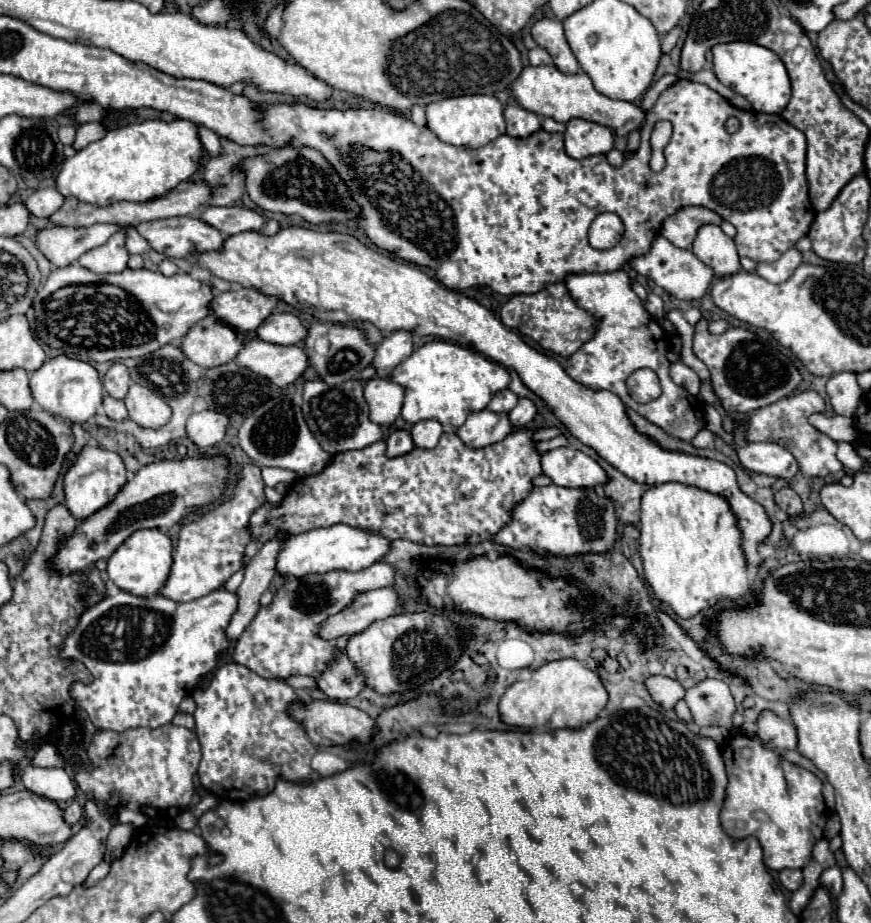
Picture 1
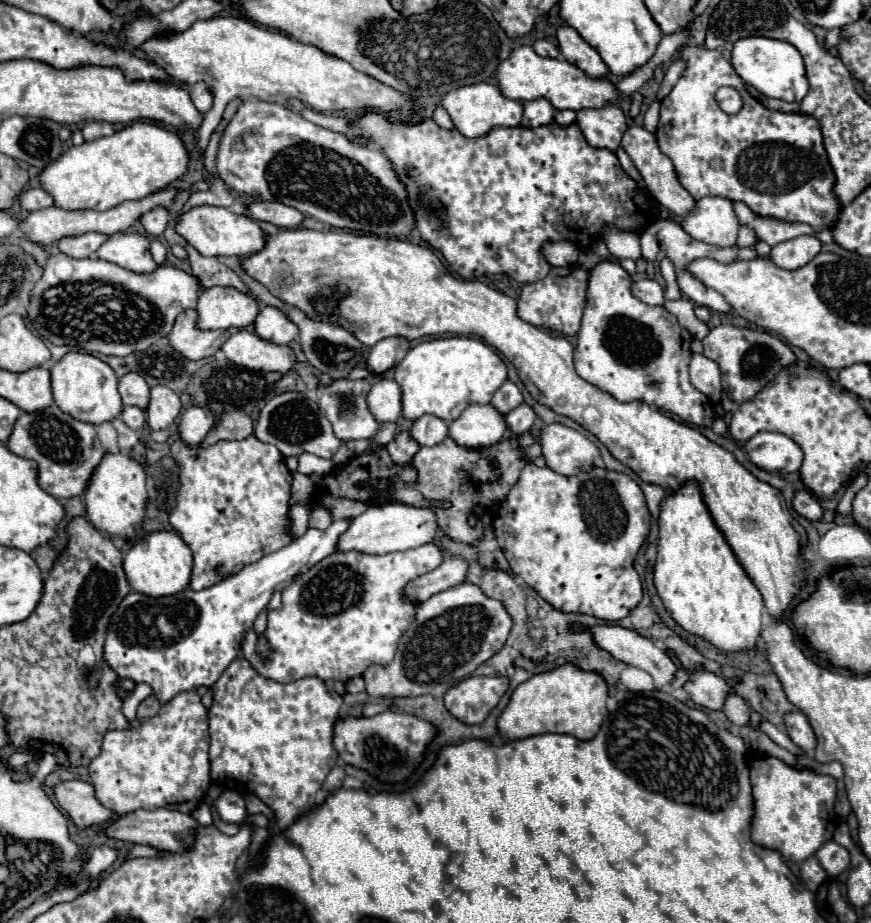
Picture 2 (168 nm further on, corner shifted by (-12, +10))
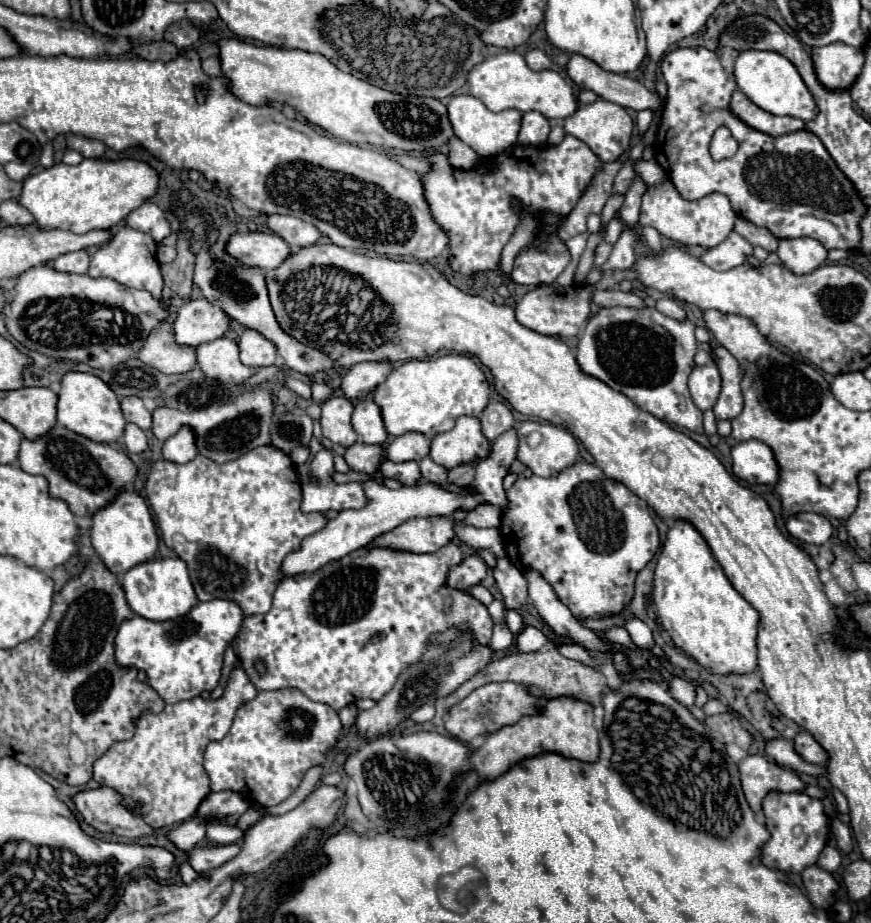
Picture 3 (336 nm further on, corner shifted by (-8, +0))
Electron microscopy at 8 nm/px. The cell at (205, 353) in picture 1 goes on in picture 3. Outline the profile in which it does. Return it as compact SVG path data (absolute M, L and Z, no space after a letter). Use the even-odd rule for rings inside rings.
M170 322L158 324L146 346L138 352L138 358L164 374L186 374L196 366L196 348L186 344L176 344L174 326Z

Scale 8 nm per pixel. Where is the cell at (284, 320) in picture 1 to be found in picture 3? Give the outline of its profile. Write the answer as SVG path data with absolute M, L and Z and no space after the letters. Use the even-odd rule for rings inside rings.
M246 328L244 334L240 336L238 346L240 346L240 358L246 366L260 368L260 366L276 364L278 360L276 344L266 336L262 336L258 330Z

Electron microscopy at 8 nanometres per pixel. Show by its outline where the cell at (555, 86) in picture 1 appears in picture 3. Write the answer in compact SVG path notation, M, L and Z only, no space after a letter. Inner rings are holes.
M514 50L486 58L486 62L482 62L482 66L476 66L470 72L468 94L480 98L494 112L502 112L508 108L514 108L520 112L538 110L548 120L554 120L554 118L564 120L578 110L578 100L574 96L574 88L566 82L566 78L560 72L556 72L556 70L534 72L528 68L524 56Z

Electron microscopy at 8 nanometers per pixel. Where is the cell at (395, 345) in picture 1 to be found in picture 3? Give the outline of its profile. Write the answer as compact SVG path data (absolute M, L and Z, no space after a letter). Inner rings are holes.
M380 360L380 362L360 362L356 366L352 366L344 380L342 380L342 390L346 394L346 398L356 400L360 398L360 394L370 394L376 390L378 384L382 384L388 374L392 372L388 360Z

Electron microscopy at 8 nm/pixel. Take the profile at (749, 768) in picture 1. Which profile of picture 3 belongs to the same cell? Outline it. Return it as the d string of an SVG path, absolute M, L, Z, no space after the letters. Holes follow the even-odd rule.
M768 792L762 800L764 824L770 840L762 846L762 864L782 872L800 874L806 866L816 864L822 848L828 842L828 816L824 814L822 800L810 798L804 792Z

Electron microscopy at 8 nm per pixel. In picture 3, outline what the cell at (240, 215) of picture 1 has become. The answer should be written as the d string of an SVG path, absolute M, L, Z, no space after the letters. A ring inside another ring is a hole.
M272 214L266 220L266 228L274 234L278 234L282 240L286 240L290 244L292 250L298 250L302 246L310 246L314 244L322 234L316 226L296 218L296 216L280 216L280 214Z

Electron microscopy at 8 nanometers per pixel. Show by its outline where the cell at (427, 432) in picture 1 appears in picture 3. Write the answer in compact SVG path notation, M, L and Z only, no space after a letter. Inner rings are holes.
M410 432L402 434L392 440L392 444L386 450L386 456L392 462L406 462L406 460L416 460L420 462L430 454L430 444L432 440L420 432Z

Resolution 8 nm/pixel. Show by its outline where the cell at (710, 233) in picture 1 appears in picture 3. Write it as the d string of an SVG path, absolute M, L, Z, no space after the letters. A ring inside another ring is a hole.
M666 180L660 186L650 186L642 196L640 226L652 226L662 236L670 238L676 244L714 248L720 242L724 242L728 234L734 230L734 220L736 214L730 208L730 202L724 194L710 194L706 198L690 202L678 194L678 190L672 186L670 180Z

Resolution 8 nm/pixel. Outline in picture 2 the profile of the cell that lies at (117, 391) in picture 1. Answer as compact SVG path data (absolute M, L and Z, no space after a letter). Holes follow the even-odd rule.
M130 372L126 376L120 378L120 396L122 396L122 402L126 406L136 406L140 410L144 410L148 406L148 400L150 400L150 386L142 380L142 376L138 376L136 372Z

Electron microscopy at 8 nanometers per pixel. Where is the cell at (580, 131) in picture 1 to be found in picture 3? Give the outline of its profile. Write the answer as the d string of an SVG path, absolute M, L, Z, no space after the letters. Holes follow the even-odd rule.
M598 98L596 102L586 104L586 106L580 104L576 114L572 114L564 120L564 130L568 134L580 138L582 142L586 142L588 148L602 162L614 162L628 150L628 142L630 142L630 134L632 134L632 120L630 120L630 116L626 114L626 110L622 106Z

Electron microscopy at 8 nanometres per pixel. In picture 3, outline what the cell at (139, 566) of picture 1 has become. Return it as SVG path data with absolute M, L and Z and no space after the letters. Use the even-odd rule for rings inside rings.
M154 558L130 568L122 574L122 588L134 614L156 622L178 618L198 602L188 576L186 562L180 558Z

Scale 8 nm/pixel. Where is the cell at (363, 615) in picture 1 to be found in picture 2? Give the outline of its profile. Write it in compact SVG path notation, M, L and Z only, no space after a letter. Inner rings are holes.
M450 556L436 570L410 582L404 590L404 594L412 602L424 602L442 590L462 584L466 580L466 572L468 572L468 562L458 556Z

